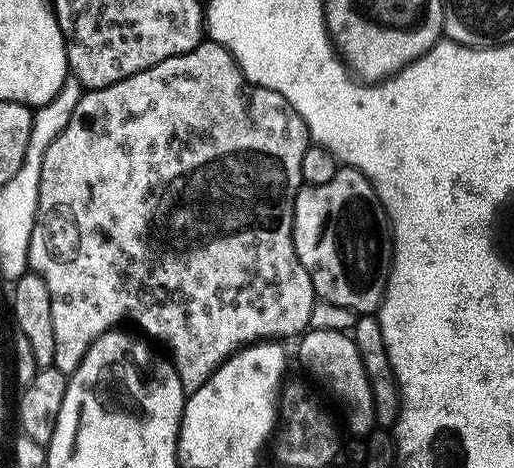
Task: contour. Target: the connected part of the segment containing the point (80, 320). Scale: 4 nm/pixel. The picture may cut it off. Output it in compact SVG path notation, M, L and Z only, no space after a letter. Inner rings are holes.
M210 40L200 42L197 48L193 48L189 52L178 54L169 60L161 60L161 64L157 64L148 70L137 72L117 84L106 86L100 90L87 90L84 95L84 98L80 102L78 99L72 105L69 124L65 124L65 128L57 136L57 140L53 140L49 144L49 148L43 157L43 163L41 164L41 184L39 185L39 211L35 214L35 227L31 233L29 248L27 249L27 260L30 269L34 273L40 274L45 280L45 284L49 288L51 303L53 304L53 337L55 337L57 347L54 369L68 376L72 374L81 364L81 360L85 356L87 349L91 347L91 343L99 339L105 331L118 327L122 323L119 322L122 318L131 317L136 318L143 325L144 332L142 331L142 333L148 339L156 338L157 341L164 342L171 349L169 358L175 364L175 371L181 380L184 391L188 395L193 395L208 385L207 377L211 373L214 375L218 371L219 366L236 351L242 350L242 348L254 343L261 343L264 340L286 340L285 338L291 337L294 339L296 336L302 335L311 325L310 316L317 303L317 299L313 284L309 280L309 272L305 272L305 268L301 264L301 260L295 251L293 236L291 235L291 225L293 224L293 216L295 215L295 197L297 197L301 187L304 185L303 177L301 176L301 160L305 156L309 145L309 135L303 118L287 103L285 96L281 96L275 90L270 90L264 86L255 86L252 82L248 82L243 76L243 69L237 65L231 51L225 49L219 42Z

